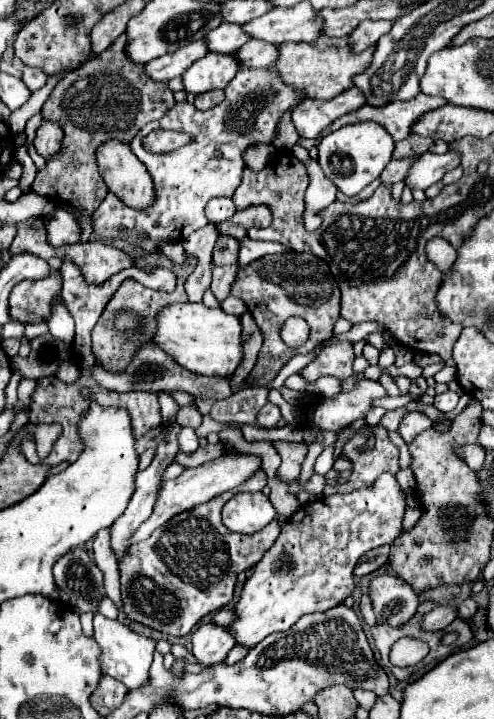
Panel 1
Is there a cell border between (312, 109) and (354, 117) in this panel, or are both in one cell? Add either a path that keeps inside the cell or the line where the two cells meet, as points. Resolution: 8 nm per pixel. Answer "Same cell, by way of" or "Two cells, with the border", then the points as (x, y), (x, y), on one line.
Two cells, with the border (321, 135), (323, 130), (334, 124), (341, 116), (356, 112), (367, 104)

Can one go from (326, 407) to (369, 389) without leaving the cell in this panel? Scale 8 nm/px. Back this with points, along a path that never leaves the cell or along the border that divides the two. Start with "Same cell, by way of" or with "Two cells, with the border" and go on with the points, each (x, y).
Same cell, by way of (343, 404)

